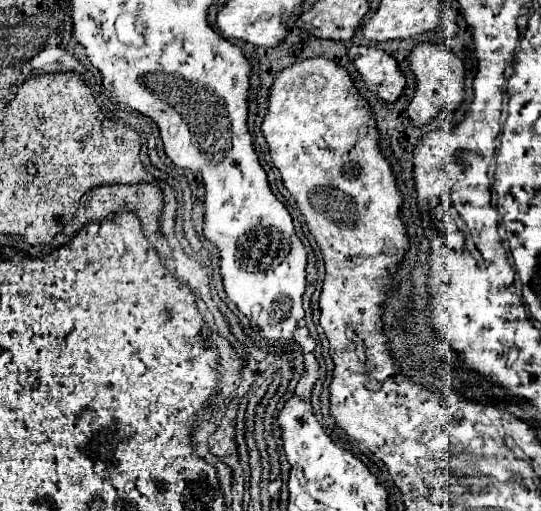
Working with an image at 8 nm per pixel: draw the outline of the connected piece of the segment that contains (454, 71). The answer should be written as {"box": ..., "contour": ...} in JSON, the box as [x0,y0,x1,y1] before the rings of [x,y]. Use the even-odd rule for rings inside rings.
{"box":[408,42,464,126],"contour":[[[418,42],[408,56],[408,66],[416,78],[416,90],[408,106],[408,116],[414,124],[424,126],[438,112],[448,110],[452,114],[458,108],[464,98],[464,64],[442,42]]]}

